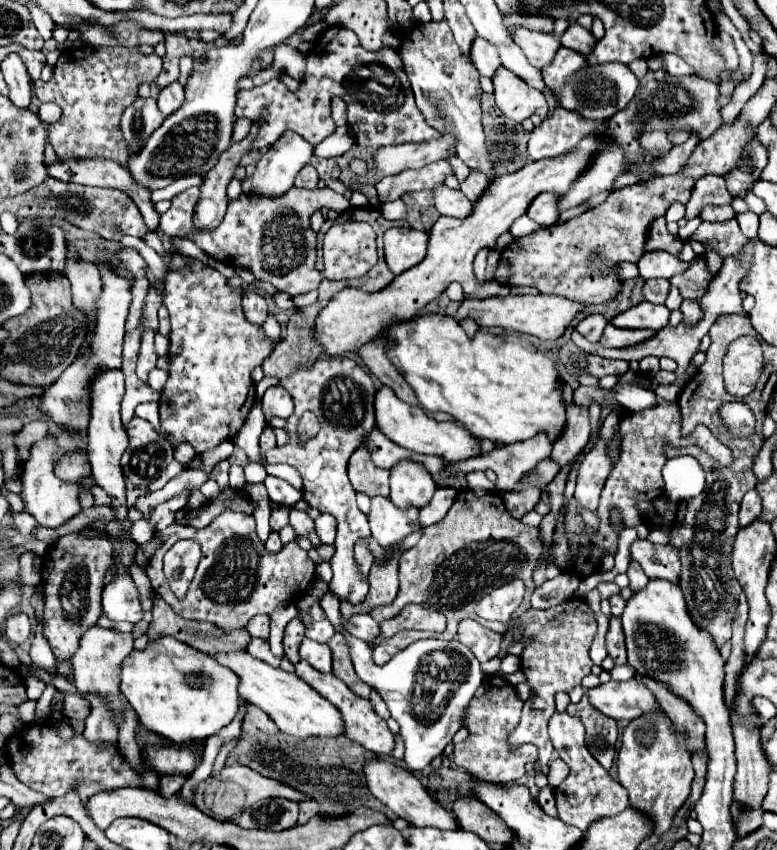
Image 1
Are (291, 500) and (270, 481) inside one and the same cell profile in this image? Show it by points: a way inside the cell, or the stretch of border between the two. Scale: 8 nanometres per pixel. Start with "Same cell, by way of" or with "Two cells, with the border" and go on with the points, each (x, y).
Same cell, by way of (284, 486)

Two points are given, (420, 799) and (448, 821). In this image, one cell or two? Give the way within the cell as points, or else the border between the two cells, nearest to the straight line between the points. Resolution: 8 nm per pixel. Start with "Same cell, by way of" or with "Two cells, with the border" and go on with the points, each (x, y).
Same cell, by way of (430, 818)

